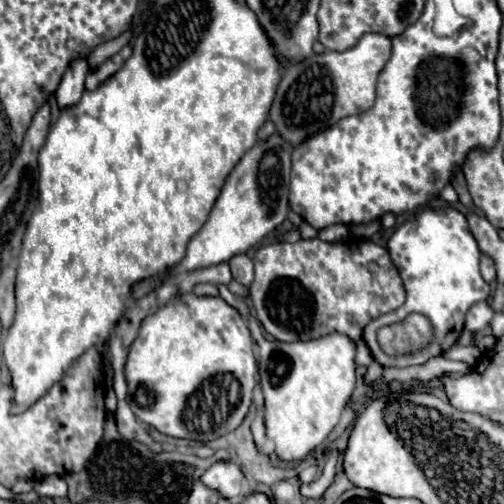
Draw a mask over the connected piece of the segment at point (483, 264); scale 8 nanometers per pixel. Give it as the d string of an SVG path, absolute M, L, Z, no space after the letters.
M482 257L482 261L480 261L480 271L482 271L482 277L484 277L484 281L494 281L496 279L496 267L494 267L494 263L492 263L492 259L490 257Z

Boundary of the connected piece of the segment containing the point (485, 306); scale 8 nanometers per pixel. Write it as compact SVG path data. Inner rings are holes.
M478 301L466 313L466 329L472 331L472 333L484 331L484 329L488 329L492 317L494 317L494 309L490 307L490 303L488 301Z

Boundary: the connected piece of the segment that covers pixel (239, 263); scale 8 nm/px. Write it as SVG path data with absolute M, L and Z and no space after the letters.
M244 253L236 255L236 257L232 257L228 261L228 265L230 265L232 277L238 283L242 283L244 287L248 287L252 283L252 279L254 279L254 267L252 267L252 261L248 259L248 255L244 255Z

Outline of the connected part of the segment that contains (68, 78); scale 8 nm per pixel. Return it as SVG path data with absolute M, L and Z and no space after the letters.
M76 59L64 73L60 87L56 89L56 101L60 109L68 109L68 105L76 105L80 101L80 93L84 93L84 77L88 73L86 59Z

